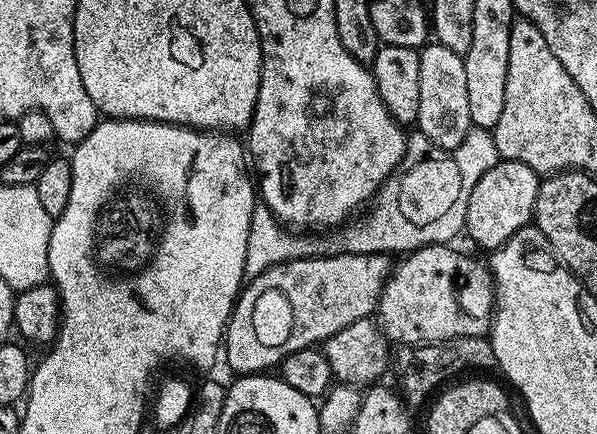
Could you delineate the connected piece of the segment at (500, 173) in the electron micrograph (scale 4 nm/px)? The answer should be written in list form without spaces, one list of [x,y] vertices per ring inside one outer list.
[[[500,159],[478,178],[470,194],[464,219],[466,236],[480,248],[501,248],[518,229],[526,227],[533,219],[540,182],[541,177],[530,166],[517,160]]]

